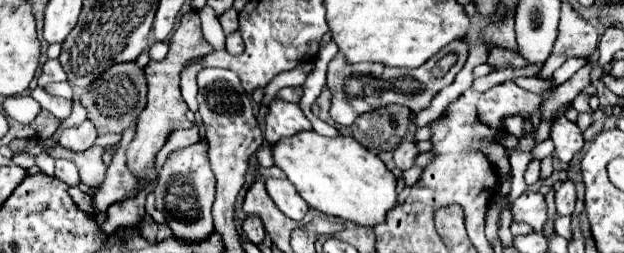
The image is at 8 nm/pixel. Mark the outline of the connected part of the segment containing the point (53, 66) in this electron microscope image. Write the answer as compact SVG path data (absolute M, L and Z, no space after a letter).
M47 60L41 68L41 76L39 76L39 86L45 88L51 80L65 80L65 72L61 70L61 64L57 60Z

